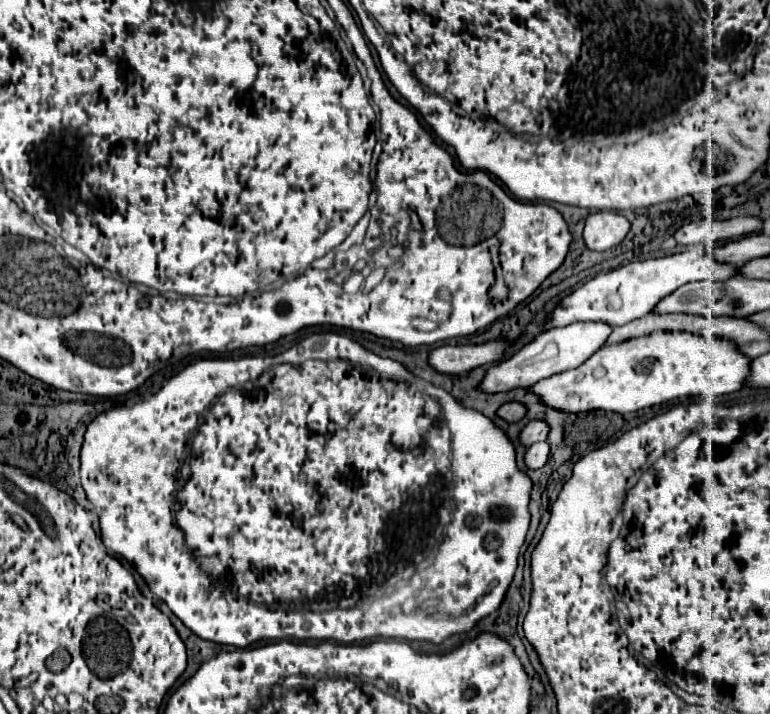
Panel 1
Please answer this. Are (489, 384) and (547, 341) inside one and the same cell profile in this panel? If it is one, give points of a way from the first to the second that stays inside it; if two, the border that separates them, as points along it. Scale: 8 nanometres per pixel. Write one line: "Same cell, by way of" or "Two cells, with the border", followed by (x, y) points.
Same cell, by way of (514, 361)

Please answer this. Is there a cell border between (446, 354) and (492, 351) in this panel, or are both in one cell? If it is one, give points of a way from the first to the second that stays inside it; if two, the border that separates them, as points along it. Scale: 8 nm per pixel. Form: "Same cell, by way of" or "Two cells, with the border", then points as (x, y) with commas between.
Same cell, by way of (469, 352)

